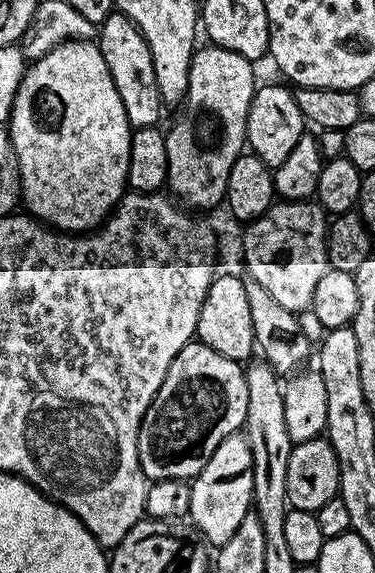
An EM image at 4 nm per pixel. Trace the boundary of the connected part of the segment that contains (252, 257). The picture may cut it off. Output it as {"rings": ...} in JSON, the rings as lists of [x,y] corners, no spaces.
{"rings":[[[280,200],[272,204],[267,212],[255,218],[246,226],[247,234],[243,237],[243,261],[247,264],[246,276],[250,280],[261,283],[281,307],[285,307],[293,314],[300,314],[303,310],[310,310],[313,291],[317,291],[317,283],[321,275],[325,275],[329,268],[327,264],[327,226],[328,214],[322,205],[314,200],[285,201]]]}

